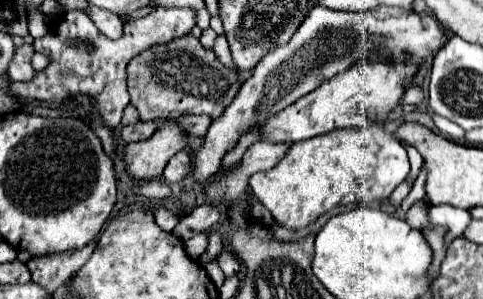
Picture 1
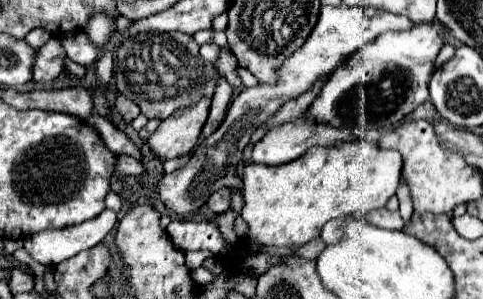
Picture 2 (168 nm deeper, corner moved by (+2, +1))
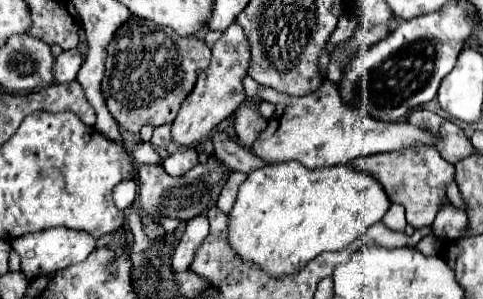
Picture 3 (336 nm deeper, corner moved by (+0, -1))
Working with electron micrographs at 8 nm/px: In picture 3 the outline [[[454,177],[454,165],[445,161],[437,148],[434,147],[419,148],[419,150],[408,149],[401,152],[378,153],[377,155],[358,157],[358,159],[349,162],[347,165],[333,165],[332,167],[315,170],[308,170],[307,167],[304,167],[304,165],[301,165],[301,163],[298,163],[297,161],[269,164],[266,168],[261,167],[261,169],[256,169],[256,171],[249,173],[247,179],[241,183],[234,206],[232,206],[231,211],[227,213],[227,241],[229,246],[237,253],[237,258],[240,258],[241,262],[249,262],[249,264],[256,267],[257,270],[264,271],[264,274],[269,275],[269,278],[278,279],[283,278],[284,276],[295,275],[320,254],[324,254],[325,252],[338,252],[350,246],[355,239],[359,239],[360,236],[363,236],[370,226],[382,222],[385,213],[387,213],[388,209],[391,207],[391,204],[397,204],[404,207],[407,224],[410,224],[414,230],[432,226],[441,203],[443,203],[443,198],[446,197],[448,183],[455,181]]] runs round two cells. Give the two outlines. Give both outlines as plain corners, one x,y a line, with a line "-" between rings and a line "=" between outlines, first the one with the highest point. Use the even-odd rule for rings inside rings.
425,147
401,152
378,153
349,162
353,169
366,172
382,186
391,204
403,206
407,224
414,230
432,226
446,197
448,183
455,181
454,165
441,157
437,148
=
297,161
269,164
266,168
261,167
261,169
256,169
256,171
249,173
247,179
241,183
234,206
232,206
231,211
227,213
227,241
229,246
232,247
235,253
237,253
237,258
240,258
241,262
249,262
249,264
256,267
257,270
264,271
264,274
269,275
269,278
283,278
284,276
291,276
300,272
303,270
303,267
307,266
308,263
311,263
320,254
344,250
350,246
355,239
359,239
360,236
363,236
370,226
382,222
385,213
387,213
390,207
391,202
387,199
386,192
382,189
382,186
376,182
376,179
370,177
366,172
360,172
353,169
350,164
333,165
332,167
315,170
308,170
307,167
304,167
304,165
301,165
301,163
298,163

